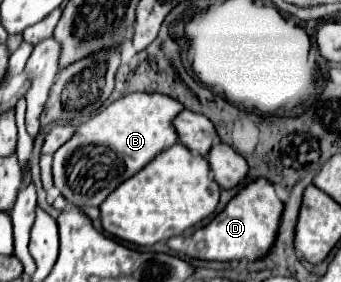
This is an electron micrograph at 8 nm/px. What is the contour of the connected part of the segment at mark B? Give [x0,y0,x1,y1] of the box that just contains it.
[53,93,185,207]

